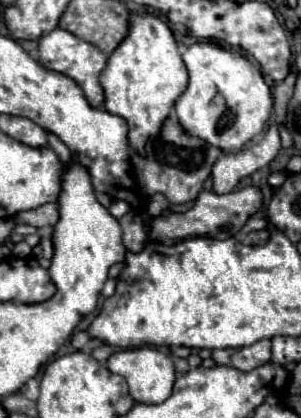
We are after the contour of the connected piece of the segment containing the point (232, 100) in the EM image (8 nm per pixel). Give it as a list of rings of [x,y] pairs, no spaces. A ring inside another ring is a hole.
[[[193,43],[183,53],[183,61],[189,71],[189,85],[175,103],[175,115],[185,133],[207,141],[221,151],[231,151],[243,149],[247,141],[265,129],[271,117],[273,99],[261,71],[253,63],[217,43]]]

